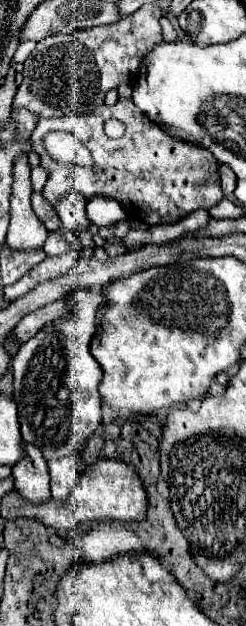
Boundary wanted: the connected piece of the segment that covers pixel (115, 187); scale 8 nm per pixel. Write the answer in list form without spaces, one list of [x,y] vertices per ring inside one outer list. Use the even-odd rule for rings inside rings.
[[[118,98],[118,102],[114,106],[102,106],[98,108],[96,112],[88,114],[88,116],[62,116],[62,118],[40,118],[36,122],[36,128],[30,136],[32,140],[32,148],[34,152],[40,156],[40,166],[48,170],[48,182],[42,190],[44,198],[50,202],[50,204],[56,204],[60,202],[62,198],[66,198],[74,188],[82,192],[82,196],[86,200],[90,200],[92,196],[106,196],[106,198],[112,198],[116,200],[122,208],[128,210],[128,202],[130,202],[130,218],[138,220],[138,222],[144,222],[148,226],[156,226],[156,224],[172,224],[172,222],[178,222],[182,220],[184,216],[188,216],[190,212],[198,210],[198,208],[212,208],[216,206],[224,194],[222,194],[222,188],[220,188],[220,172],[218,172],[218,166],[220,162],[214,158],[214,154],[210,154],[210,150],[206,148],[198,148],[190,142],[182,142],[182,140],[176,140],[176,138],[170,138],[158,124],[154,124],[152,120],[146,118],[146,114],[142,114],[142,110],[138,110],[138,106],[134,106],[132,98]],[[108,118],[118,118],[124,126],[126,126],[126,132],[124,136],[120,138],[110,138],[106,136],[104,132],[104,122]],[[50,130],[66,130],[70,134],[74,134],[92,154],[92,168],[84,168],[84,166],[64,166],[64,164],[56,164],[44,150],[42,146],[42,136]]]

